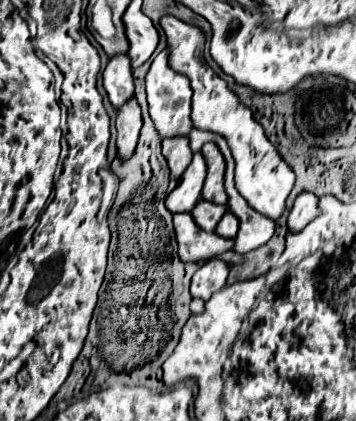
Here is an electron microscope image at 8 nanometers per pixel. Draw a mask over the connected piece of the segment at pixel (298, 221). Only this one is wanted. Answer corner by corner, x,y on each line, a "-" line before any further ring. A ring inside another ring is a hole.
303,192
297,196
289,216
287,216
287,230
289,232
301,232
309,220
313,220
317,216
317,200
313,198
311,192

